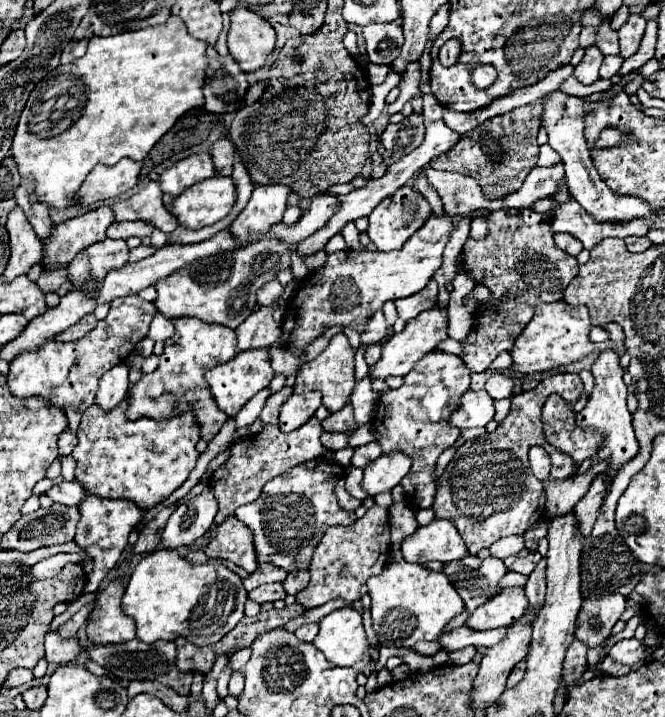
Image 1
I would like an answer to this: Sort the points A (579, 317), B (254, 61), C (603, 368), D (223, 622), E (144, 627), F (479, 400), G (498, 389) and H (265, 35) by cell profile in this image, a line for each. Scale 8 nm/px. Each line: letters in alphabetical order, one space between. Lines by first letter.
A
B H
C
D E
F
G

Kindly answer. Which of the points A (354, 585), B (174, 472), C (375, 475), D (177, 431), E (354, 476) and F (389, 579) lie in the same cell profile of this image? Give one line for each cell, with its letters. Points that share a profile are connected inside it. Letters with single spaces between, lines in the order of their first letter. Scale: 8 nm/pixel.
A
B D
C
E
F

